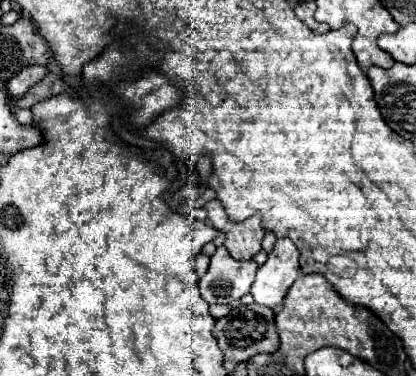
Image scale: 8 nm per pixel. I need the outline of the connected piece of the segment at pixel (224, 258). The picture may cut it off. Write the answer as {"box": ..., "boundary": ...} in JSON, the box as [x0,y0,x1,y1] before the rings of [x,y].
{"box":[200,246,258,304],"boundary":[[[218,246],[210,258],[210,268],[200,278],[200,294],[208,304],[232,304],[250,292],[258,264],[254,260],[238,262],[224,246]]]}

